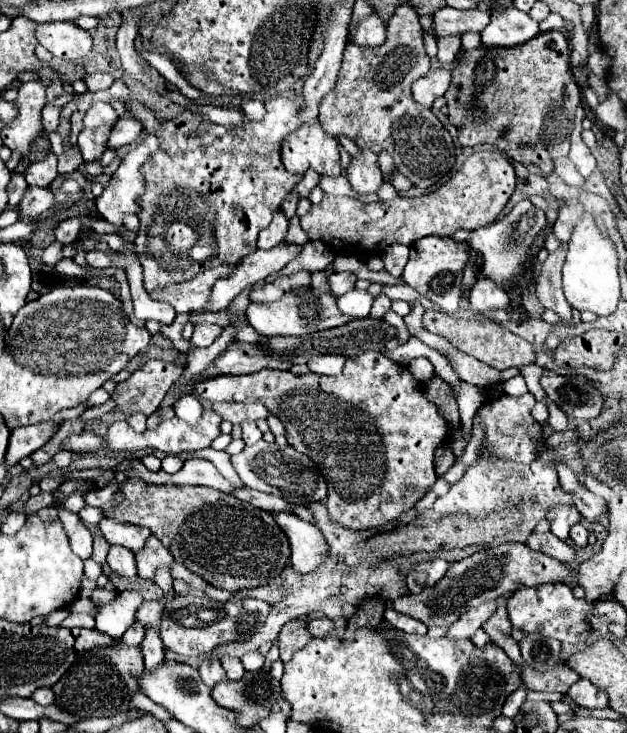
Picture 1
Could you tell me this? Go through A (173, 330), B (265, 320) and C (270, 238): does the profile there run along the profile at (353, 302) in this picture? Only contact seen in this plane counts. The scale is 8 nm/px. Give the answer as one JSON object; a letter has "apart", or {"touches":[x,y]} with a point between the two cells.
{"A":"apart","B":{"touches":[342,311]},"C":"apart"}

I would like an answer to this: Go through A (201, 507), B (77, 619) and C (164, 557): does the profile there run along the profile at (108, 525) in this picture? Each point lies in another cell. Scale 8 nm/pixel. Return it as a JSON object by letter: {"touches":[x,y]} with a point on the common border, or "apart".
{"A":{"touches":[131,523]},"B":"apart","C":{"touches":[144,544]}}

